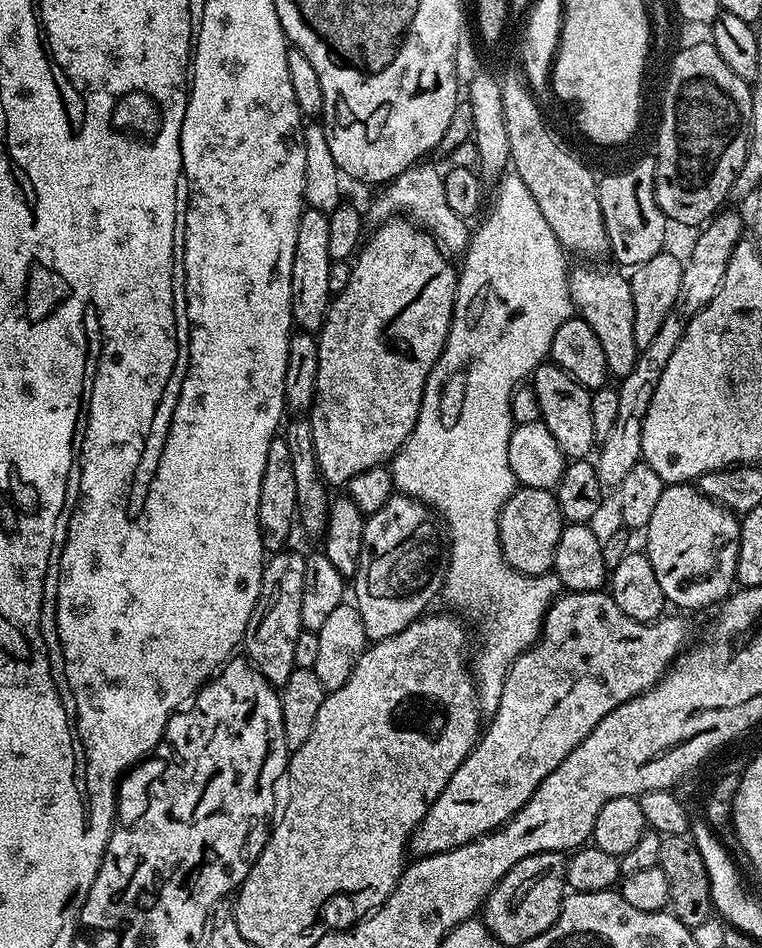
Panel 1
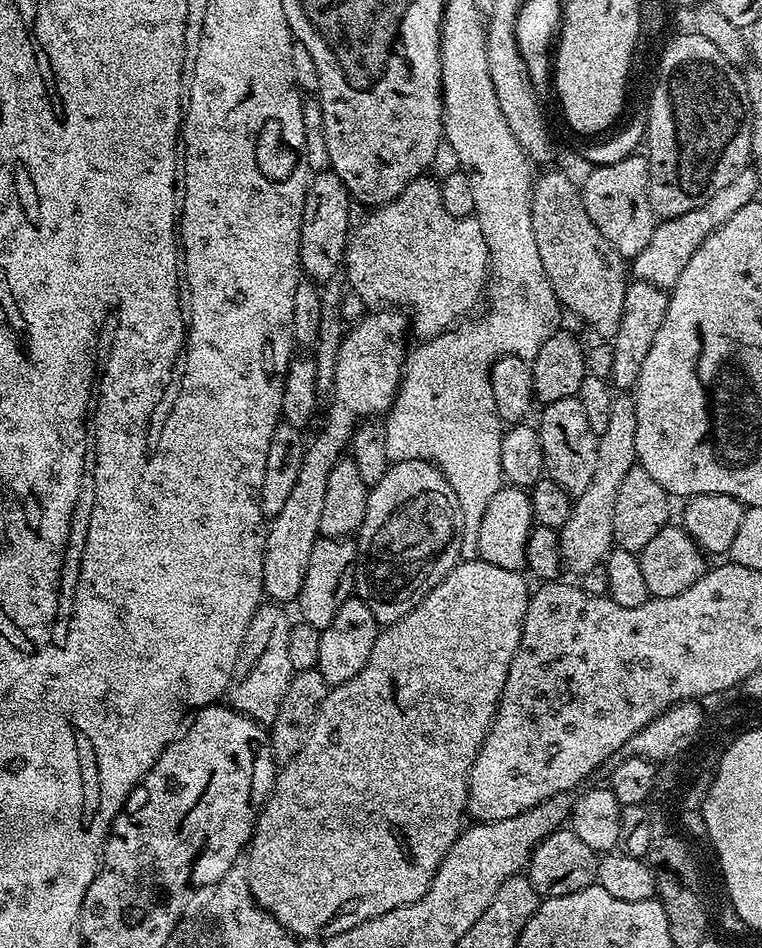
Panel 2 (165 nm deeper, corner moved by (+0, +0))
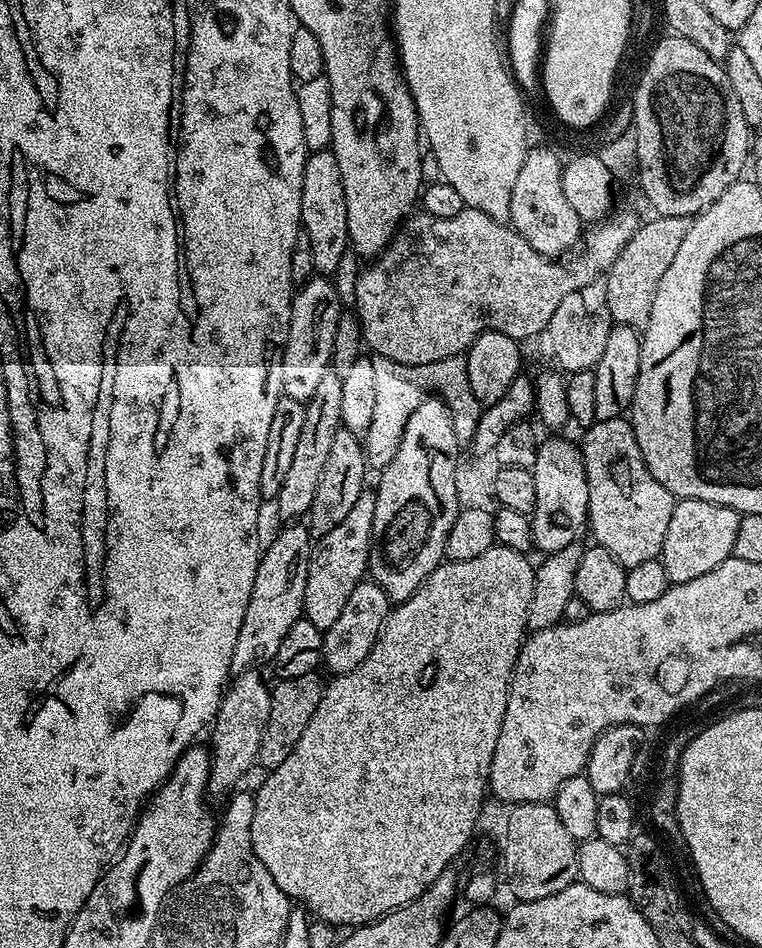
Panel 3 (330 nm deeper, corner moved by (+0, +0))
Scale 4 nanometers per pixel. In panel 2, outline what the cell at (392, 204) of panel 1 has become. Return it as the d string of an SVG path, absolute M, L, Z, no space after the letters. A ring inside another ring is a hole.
M425 174L410 181L396 198L369 212L372 213L357 228L355 225L351 229L342 265L348 276L348 288L362 298L365 306L372 310L381 306L403 310L410 317L411 335L420 336L416 338L431 338L446 332L481 307L490 279L482 226L478 226L475 215L454 218L454 214L448 213L446 206L442 206L440 185L431 175Z

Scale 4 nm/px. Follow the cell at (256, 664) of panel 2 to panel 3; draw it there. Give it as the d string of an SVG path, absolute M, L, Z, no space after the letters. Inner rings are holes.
M249 670L241 672L225 687L224 696L220 699L220 708L216 718L210 725L212 744L210 743L210 771L208 774L208 792L211 795L227 797L237 787L236 784L248 771L258 764L258 746L262 742L262 734L266 730L266 718L270 718L270 698L272 693L269 685L260 681L259 671Z

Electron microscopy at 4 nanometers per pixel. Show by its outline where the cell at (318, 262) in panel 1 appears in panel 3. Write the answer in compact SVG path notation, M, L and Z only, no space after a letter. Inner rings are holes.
M312 150L308 153L308 161L302 170L300 223L303 232L310 234L310 255L314 257L316 272L333 274L338 271L344 255L349 255L350 245L342 170L338 170L338 158L334 158L331 150Z

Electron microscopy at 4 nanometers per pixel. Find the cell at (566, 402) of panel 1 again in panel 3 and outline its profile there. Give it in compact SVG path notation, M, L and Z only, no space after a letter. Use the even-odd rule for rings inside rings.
M548 440L536 449L536 461L531 468L534 478L536 505L531 514L532 521L532 548L540 554L557 552L566 546L577 543L581 539L580 531L585 531L588 522L588 483L586 482L586 466L584 454L568 440Z

